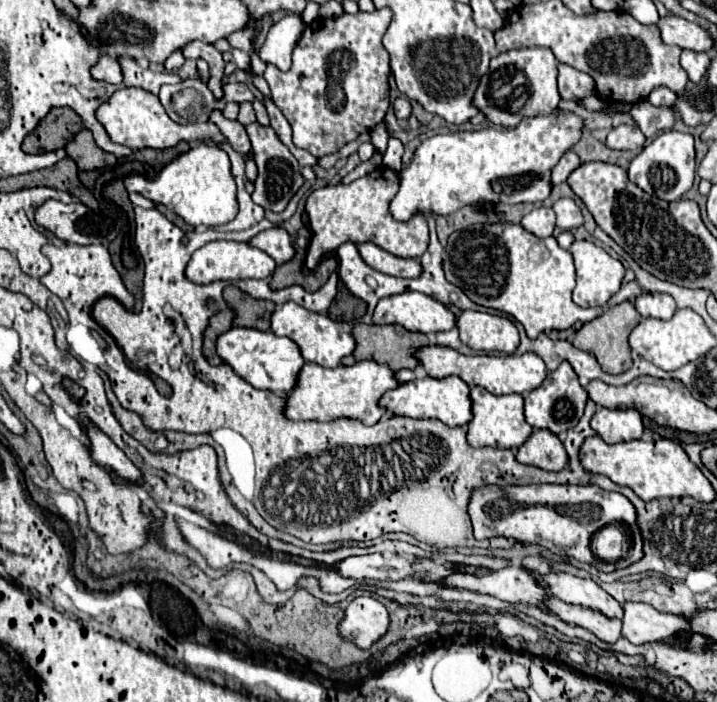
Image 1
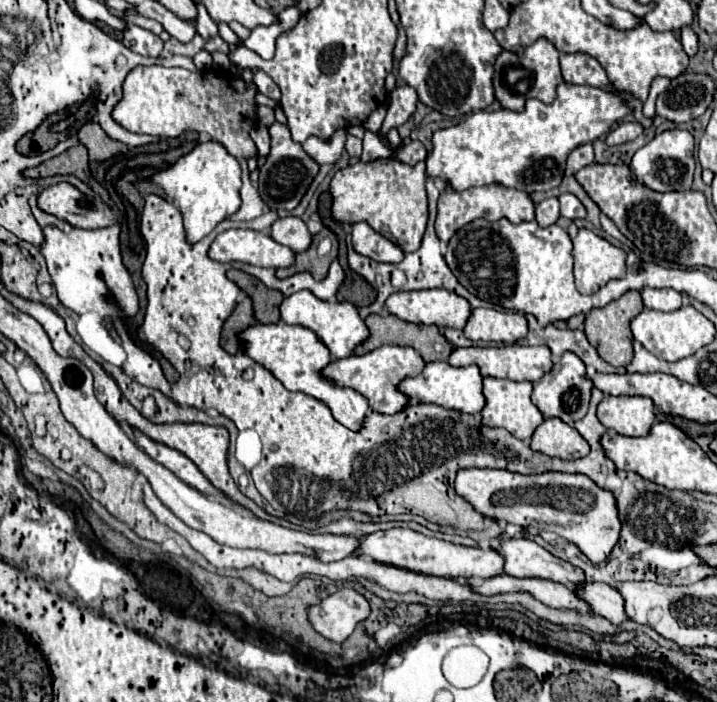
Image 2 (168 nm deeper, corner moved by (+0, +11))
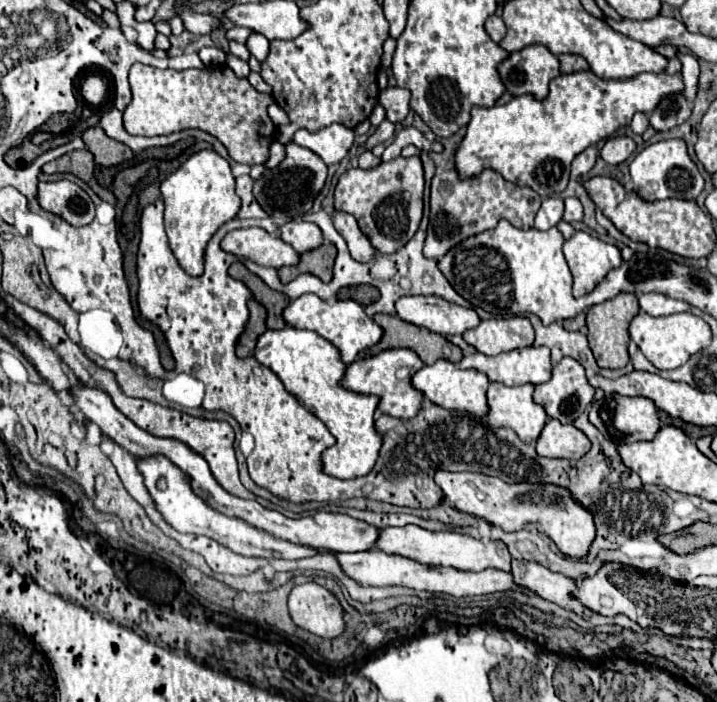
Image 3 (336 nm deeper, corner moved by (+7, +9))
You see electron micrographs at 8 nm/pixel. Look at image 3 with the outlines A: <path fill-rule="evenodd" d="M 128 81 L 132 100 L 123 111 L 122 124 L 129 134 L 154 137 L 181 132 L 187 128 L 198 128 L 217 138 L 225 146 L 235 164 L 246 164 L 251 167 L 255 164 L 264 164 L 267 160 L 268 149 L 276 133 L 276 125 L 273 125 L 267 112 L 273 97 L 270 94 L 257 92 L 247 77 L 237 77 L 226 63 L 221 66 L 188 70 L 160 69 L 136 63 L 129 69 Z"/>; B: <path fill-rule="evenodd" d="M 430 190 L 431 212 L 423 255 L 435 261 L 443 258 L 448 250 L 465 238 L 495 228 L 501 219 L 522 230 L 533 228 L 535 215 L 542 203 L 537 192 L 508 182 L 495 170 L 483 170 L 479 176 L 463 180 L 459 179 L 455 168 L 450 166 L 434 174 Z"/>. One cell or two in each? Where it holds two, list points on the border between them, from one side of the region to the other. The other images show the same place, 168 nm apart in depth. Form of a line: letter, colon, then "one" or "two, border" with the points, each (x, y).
A: one
B: one

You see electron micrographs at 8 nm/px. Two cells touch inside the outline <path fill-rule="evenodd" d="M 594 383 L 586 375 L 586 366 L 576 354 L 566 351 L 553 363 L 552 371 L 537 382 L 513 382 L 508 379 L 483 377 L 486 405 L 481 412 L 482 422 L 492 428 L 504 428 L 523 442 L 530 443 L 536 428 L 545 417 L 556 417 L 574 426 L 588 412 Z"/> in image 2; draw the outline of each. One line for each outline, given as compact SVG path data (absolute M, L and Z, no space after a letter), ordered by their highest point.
M566 351L559 361L553 363L552 371L533 382L531 400L544 417L556 417L569 426L574 426L578 420L586 416L593 388L594 383L586 375L584 362L576 354Z
M483 377L483 393L486 397L486 405L481 412L482 422L492 428L504 428L523 442L530 443L534 431L545 419L542 412L532 403L532 392L533 383L528 381L513 382L508 379Z

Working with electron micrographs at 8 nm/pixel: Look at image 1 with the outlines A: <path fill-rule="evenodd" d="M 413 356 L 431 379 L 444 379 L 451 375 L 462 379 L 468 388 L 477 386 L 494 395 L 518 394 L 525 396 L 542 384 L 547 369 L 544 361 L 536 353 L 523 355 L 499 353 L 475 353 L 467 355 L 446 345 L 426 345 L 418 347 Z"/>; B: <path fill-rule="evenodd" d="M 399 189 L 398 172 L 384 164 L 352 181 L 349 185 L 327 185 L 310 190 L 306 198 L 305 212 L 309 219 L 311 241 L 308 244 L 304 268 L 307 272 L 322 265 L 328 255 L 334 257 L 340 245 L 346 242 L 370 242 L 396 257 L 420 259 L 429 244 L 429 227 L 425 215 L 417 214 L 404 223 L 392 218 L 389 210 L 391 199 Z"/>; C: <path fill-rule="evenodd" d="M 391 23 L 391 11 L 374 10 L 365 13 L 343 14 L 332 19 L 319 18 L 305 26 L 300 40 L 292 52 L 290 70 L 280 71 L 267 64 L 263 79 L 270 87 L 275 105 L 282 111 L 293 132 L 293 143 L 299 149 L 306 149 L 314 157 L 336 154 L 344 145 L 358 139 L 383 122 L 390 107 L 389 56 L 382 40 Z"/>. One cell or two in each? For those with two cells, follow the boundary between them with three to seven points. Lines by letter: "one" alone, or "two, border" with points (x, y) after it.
A: one
B: one
C: one

